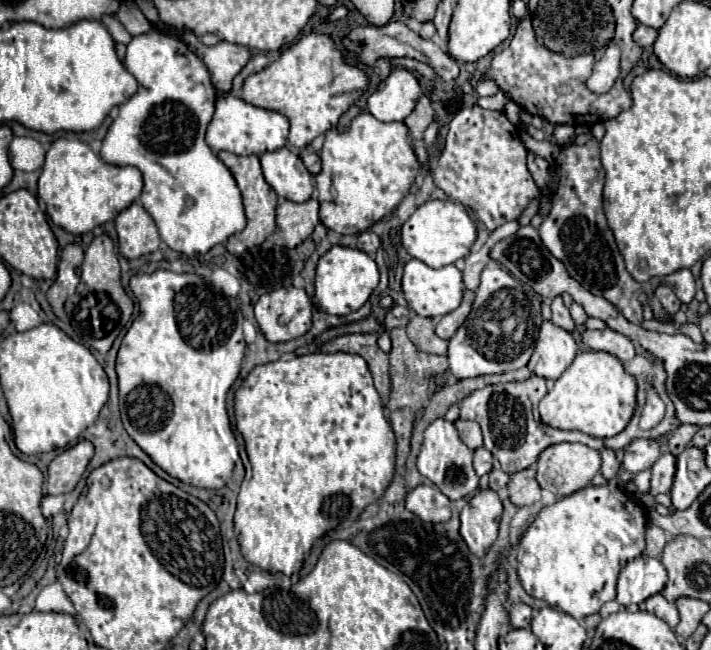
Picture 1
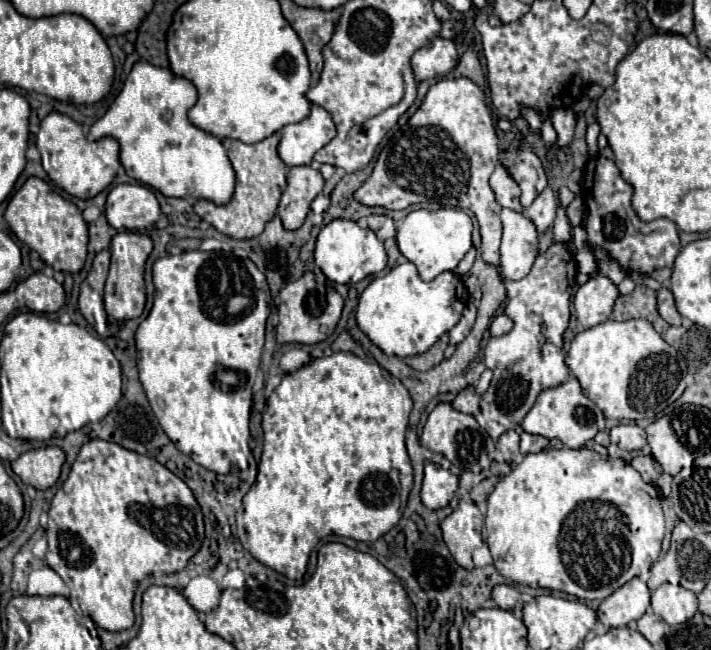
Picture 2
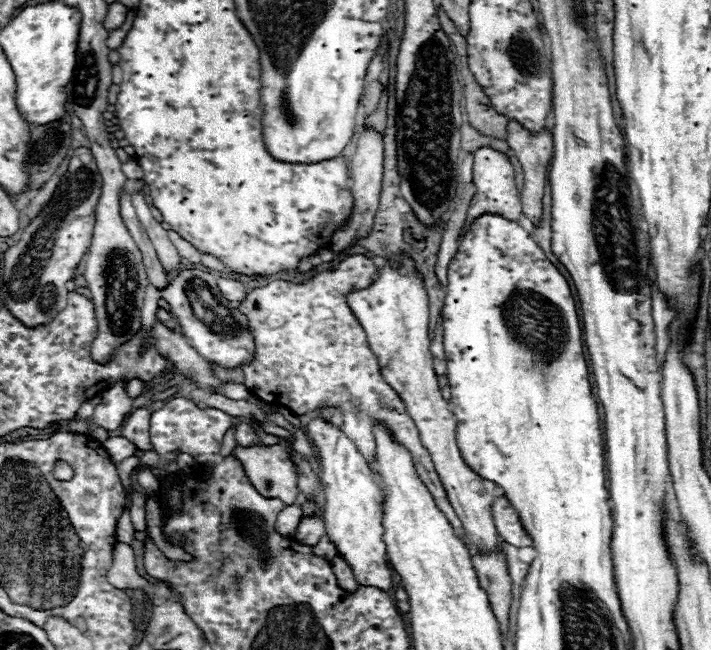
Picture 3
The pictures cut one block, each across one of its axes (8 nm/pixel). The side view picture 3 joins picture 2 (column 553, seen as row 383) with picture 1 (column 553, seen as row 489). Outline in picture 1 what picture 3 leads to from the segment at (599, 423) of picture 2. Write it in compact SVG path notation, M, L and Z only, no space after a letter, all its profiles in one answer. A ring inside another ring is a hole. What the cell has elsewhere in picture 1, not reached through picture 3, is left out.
M562 442L548 446L536 462L536 480L540 488L554 492L556 496L566 496L574 492L574 488L584 488L594 474L600 470L600 452L594 448L588 448L578 442Z

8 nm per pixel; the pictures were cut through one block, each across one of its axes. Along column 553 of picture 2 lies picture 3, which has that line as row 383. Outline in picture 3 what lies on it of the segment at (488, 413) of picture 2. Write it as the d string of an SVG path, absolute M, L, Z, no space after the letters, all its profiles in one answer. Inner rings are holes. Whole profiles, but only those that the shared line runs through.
M356 254L356 256L348 256L346 260L342 260L338 268L326 270L324 274L320 272L302 284L274 280L264 288L250 290L248 298L242 302L240 310L250 320L250 330L252 330L254 340L256 340L256 360L252 364L244 366L244 384L260 400L274 404L274 406L282 406L296 416L304 416L304 414L318 410L318 408L330 408L330 406L340 408L344 414L342 432L356 444L358 452L364 456L364 460L372 472L376 472L374 470L376 442L372 436L372 426L376 420L382 420L386 424L386 428L392 430L398 444L402 444L412 454L412 462L414 462L414 468L416 468L420 480L424 484L436 484L436 504L440 508L448 508L444 512L448 514L448 520L450 520L454 532L458 536L462 536L462 522L458 520L454 508L448 502L446 490L444 490L444 486L434 470L434 462L430 458L430 452L422 446L418 428L416 428L414 420L410 418L410 414L406 412L404 402L390 388L390 384L384 382L384 378L378 370L378 358L370 352L366 332L362 330L362 326L358 324L356 316L352 314L352 310L348 306L348 292L368 288L374 280L378 280L378 268L374 266L374 262L362 254Z

